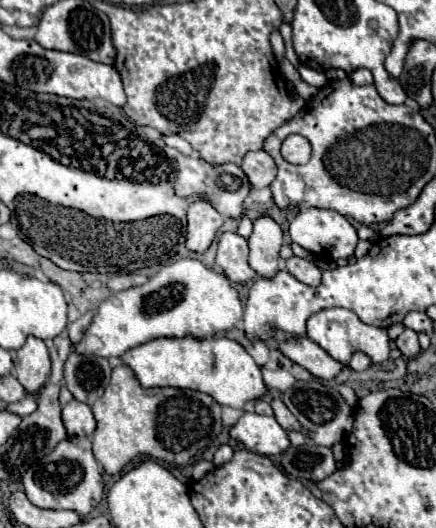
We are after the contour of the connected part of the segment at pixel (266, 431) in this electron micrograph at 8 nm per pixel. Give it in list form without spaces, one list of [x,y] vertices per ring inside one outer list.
[[[246,411],[236,421],[236,425],[230,429],[230,437],[234,437],[246,449],[268,457],[276,457],[284,453],[290,445],[286,431],[278,425],[274,417],[266,417],[250,411]]]

